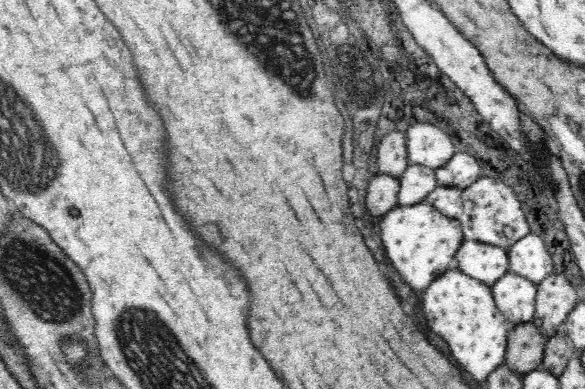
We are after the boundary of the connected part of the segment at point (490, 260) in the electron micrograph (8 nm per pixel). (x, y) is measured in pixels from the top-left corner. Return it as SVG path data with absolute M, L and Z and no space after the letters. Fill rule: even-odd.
M466 239L454 257L455 267L490 288L509 272L508 265L508 250Z

